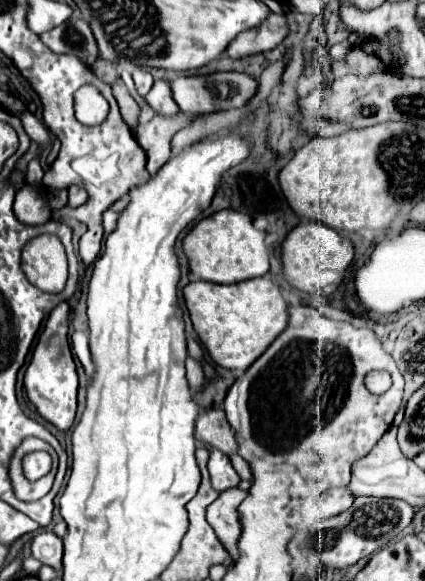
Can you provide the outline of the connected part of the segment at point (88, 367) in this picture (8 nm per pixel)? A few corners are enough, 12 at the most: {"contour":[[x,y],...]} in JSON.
{"contour":[[73,332],[71,344],[85,374],[93,380],[95,364],[89,352],[89,334]]}

